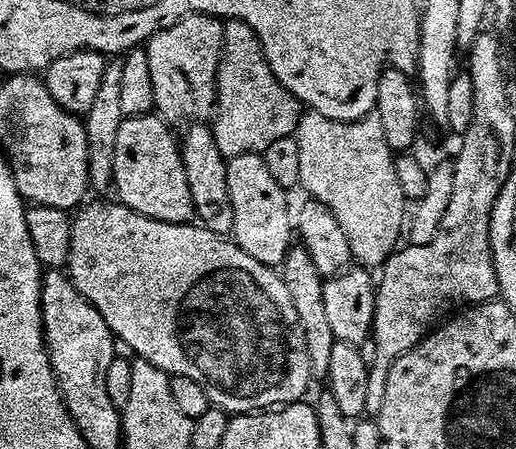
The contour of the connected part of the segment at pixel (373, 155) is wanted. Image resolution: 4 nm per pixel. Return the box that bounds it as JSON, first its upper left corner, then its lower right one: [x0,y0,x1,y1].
[293,109,405,266]

